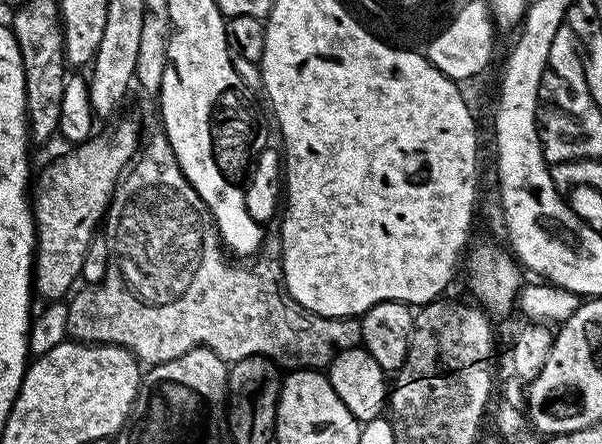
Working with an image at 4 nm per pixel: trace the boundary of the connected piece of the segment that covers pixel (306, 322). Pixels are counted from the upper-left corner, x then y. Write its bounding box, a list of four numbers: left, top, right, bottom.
[68,131,362,371]

